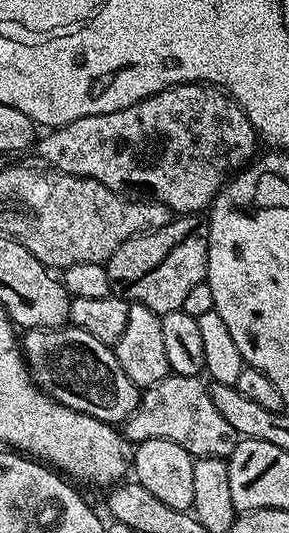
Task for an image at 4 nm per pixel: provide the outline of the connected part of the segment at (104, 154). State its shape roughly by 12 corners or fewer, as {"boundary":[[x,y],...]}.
{"boundary":[[170,85],[50,128],[48,168],[174,215],[254,160],[225,90]]}

